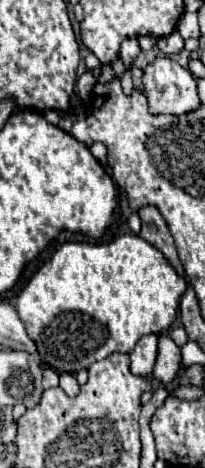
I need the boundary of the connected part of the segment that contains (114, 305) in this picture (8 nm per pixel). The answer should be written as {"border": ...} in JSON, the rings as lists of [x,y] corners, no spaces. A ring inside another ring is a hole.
{"border":[[[120,234],[120,236],[114,236],[110,240],[100,240],[100,242],[66,242],[62,244],[56,254],[30,278],[30,282],[26,284],[26,288],[20,292],[18,296],[18,302],[16,302],[16,310],[22,318],[22,322],[26,324],[28,328],[28,334],[30,338],[36,342],[38,346],[38,360],[40,360],[40,366],[48,366],[48,368],[54,368],[56,372],[70,372],[70,374],[76,374],[78,370],[82,368],[88,368],[90,364],[94,364],[96,360],[102,360],[106,358],[108,354],[112,352],[130,352],[136,342],[146,336],[146,334],[162,334],[170,328],[170,324],[176,320],[176,314],[178,314],[178,304],[180,304],[180,298],[182,294],[186,292],[186,278],[180,276],[174,266],[164,258],[164,254],[154,248],[150,242],[142,240],[138,234]]]}

